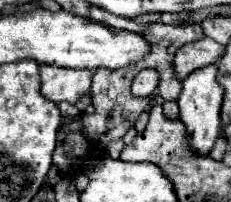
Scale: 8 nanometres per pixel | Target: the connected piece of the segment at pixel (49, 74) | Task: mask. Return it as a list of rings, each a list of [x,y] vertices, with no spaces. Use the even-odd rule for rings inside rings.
[[[42,64],[42,94],[52,102],[70,102],[76,104],[84,94],[88,94],[92,84],[90,70],[68,70]]]

